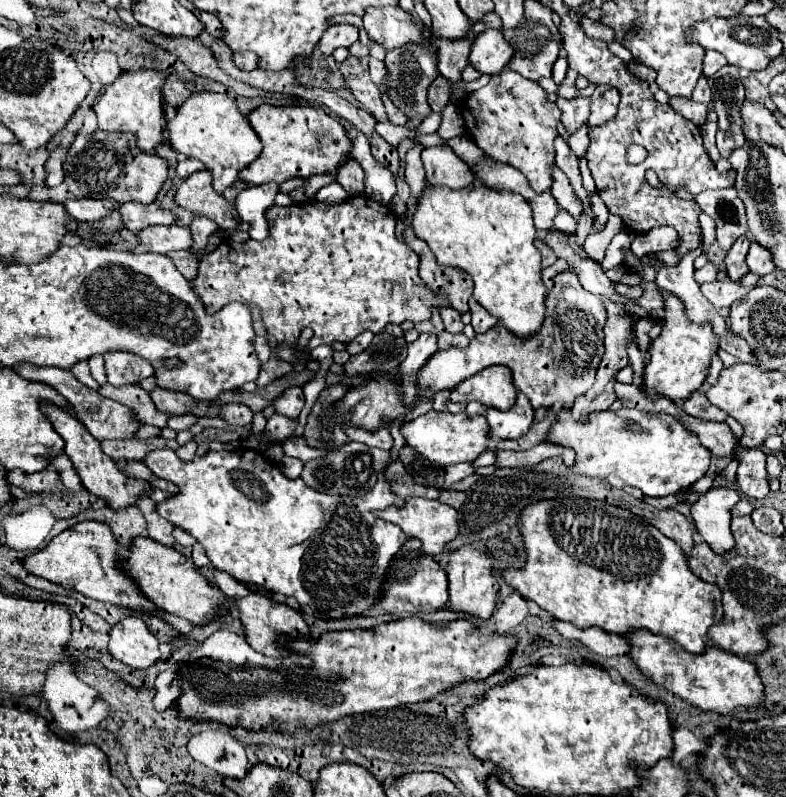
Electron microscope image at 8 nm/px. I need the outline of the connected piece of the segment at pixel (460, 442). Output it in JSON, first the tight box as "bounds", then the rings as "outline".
{"bounds":[401,410,489,466],"outline":[[[431,410],[429,414],[411,420],[409,424],[401,426],[401,434],[407,440],[411,448],[415,448],[423,458],[445,466],[445,464],[455,464],[455,462],[471,462],[475,460],[481,452],[489,450],[489,424],[485,416],[469,416],[467,412],[463,414],[451,414],[451,412],[435,412]]]}

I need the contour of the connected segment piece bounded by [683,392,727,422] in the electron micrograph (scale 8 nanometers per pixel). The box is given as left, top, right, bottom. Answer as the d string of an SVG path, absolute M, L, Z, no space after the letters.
M695 392L689 400L683 402L683 410L687 414L691 414L693 418L699 418L699 420L713 420L713 422L725 422L727 414L719 408L713 408L705 396L701 392Z

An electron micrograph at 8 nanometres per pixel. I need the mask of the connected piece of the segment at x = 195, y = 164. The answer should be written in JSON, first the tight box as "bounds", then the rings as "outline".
{"bounds":[177,158,205,178],"outline":[[[181,158],[177,164],[177,176],[179,178],[187,178],[197,170],[205,170],[205,164],[199,160],[193,160],[193,158]]]}

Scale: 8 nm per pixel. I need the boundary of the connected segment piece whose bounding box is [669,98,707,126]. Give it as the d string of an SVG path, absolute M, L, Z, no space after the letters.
M673 98L669 102L675 110L681 110L683 108L683 118L691 120L695 126L703 126L705 120L707 120L707 106L705 104L697 104L693 100L681 100L681 98Z

